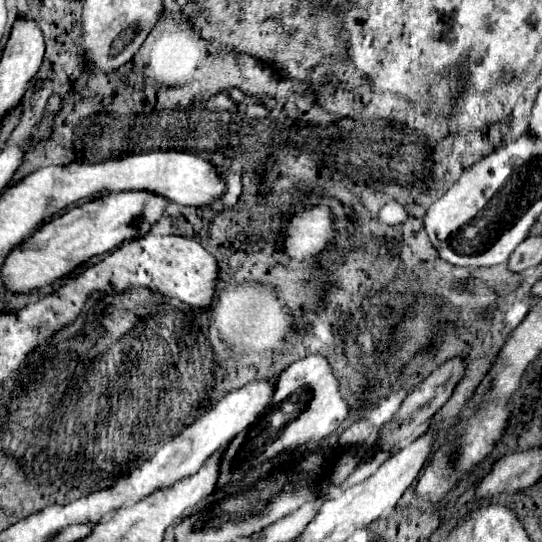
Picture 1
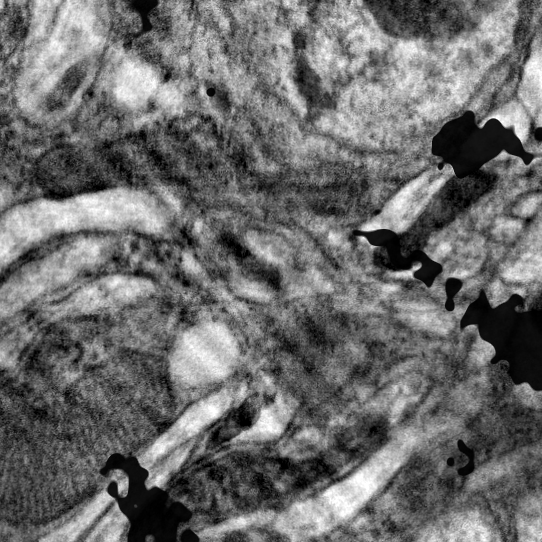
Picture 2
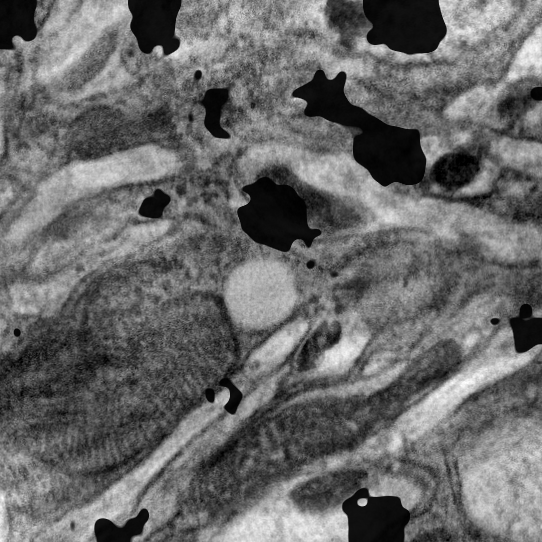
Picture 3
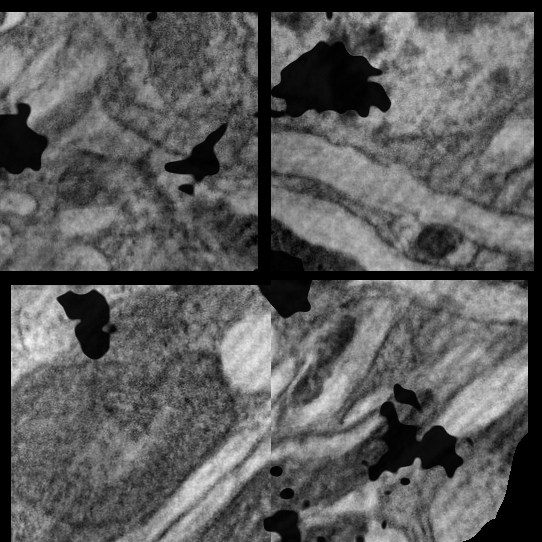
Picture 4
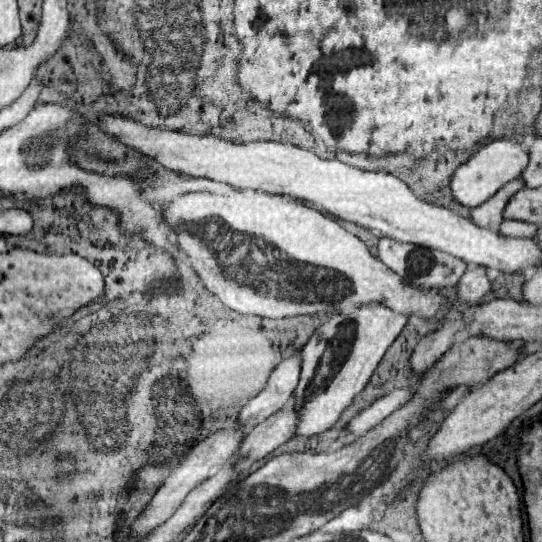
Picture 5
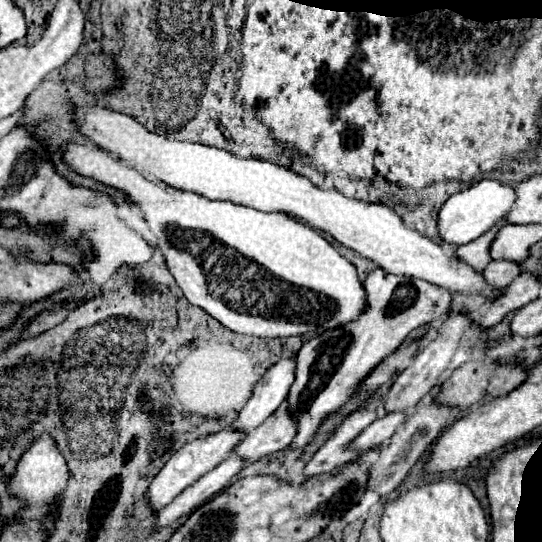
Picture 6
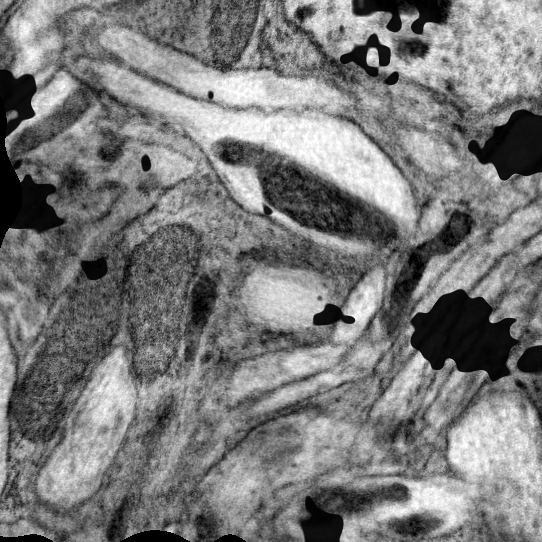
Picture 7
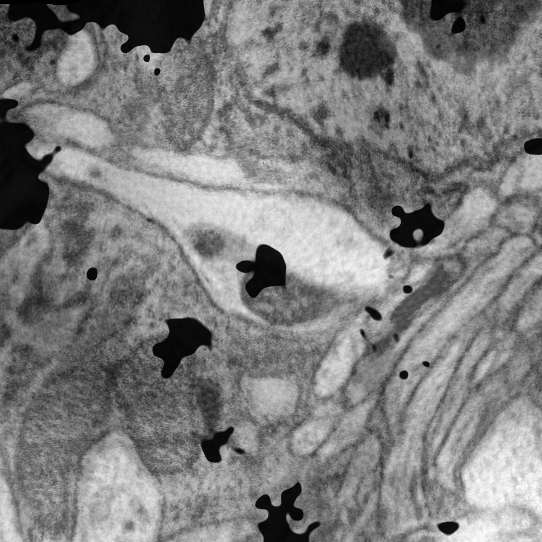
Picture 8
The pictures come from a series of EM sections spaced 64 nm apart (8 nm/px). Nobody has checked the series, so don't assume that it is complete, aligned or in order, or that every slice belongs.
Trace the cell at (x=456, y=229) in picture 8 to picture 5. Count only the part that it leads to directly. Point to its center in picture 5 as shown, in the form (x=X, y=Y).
(x=504, y=161)

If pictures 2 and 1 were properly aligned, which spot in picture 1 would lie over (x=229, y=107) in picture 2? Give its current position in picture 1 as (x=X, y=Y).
(x=283, y=81)

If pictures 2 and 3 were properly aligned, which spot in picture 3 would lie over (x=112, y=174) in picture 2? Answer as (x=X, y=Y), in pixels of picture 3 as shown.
(x=154, y=128)

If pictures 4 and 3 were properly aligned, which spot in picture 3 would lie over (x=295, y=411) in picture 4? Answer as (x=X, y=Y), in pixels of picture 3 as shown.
(x=316, y=356)

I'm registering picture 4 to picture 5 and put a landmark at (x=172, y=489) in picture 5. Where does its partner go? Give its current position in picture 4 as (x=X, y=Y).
(x=202, y=475)

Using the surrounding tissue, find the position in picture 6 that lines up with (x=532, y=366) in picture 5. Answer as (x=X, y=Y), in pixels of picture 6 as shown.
(x=515, y=403)

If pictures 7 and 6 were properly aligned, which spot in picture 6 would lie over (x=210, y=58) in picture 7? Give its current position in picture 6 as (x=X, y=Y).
(x=151, y=123)

